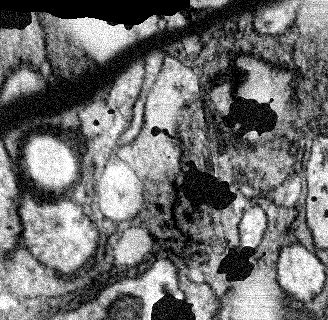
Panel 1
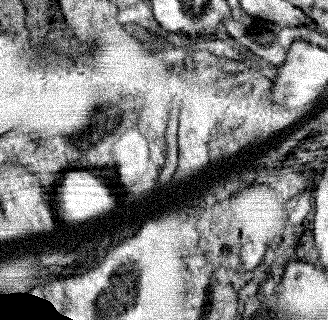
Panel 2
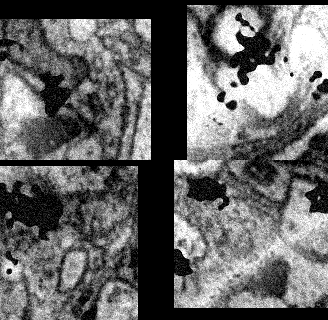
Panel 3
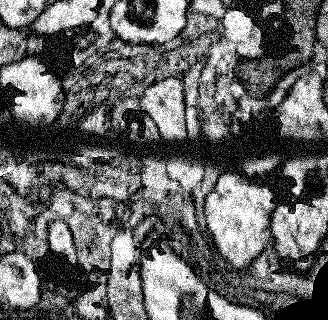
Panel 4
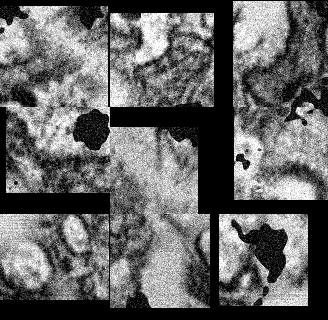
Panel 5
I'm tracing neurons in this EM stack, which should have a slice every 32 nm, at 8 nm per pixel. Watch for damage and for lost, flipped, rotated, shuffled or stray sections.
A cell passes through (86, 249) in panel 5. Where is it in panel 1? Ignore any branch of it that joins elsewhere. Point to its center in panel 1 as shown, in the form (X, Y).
(253, 223)

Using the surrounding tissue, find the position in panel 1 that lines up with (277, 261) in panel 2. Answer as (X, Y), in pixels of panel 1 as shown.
(270, 248)

